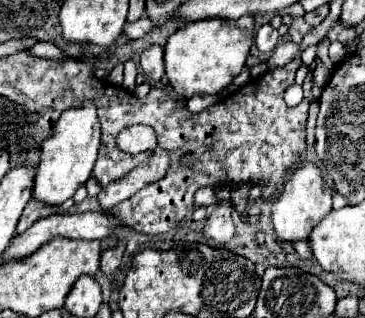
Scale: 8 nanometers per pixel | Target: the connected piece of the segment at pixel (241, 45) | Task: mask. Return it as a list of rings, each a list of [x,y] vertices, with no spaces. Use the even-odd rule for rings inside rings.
[[[242,16],[238,20],[226,18],[206,18],[188,22],[176,30],[164,46],[164,64],[170,86],[182,98],[192,98],[196,94],[218,94],[224,90],[242,70],[250,46],[254,40],[254,18]]]

